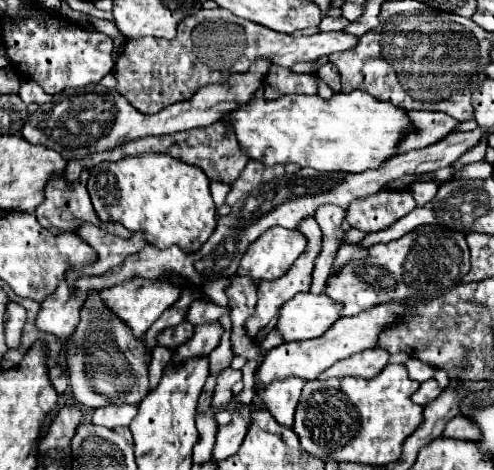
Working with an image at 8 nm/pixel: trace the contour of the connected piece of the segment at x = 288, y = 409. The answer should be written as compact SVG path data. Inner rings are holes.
M293 377L275 381L275 383L259 389L257 397L267 403L269 413L277 419L277 423L293 429L295 405L299 401L299 393L301 393L303 385L305 385L303 379L293 379Z

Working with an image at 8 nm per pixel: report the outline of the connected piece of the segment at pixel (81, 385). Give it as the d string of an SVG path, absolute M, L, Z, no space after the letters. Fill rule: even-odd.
M99 291L89 293L83 309L81 321L75 333L67 339L69 353L69 379L77 403L97 409L107 403L131 403L139 405L147 395L149 377L145 363L145 343L137 339L131 329L117 319L101 301Z

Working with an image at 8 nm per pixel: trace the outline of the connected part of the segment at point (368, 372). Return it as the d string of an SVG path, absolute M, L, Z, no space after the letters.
M369 349L361 351L357 355L351 355L349 359L341 359L333 363L333 367L325 369L319 379L329 377L363 377L371 379L383 371L383 367L389 361L389 353L385 349Z

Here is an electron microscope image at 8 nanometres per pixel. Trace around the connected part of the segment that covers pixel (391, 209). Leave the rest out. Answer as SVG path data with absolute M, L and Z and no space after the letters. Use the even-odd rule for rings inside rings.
M383 189L377 195L369 195L365 199L349 203L345 219L355 229L375 233L391 227L397 219L405 217L415 207L415 199L409 191Z

